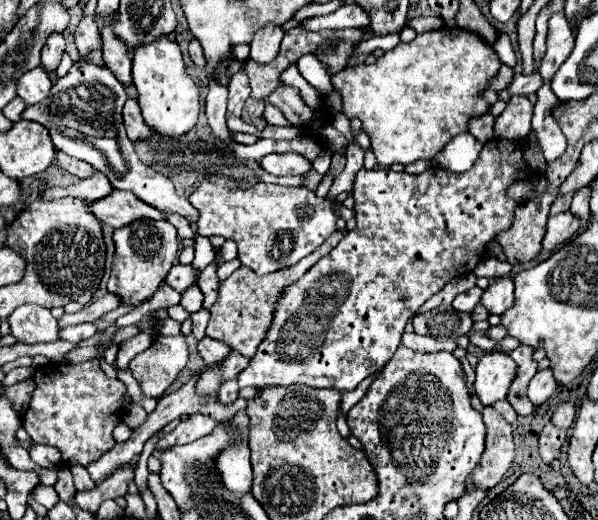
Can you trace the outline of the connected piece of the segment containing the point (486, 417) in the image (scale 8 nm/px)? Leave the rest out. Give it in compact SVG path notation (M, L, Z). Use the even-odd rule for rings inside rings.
M491 406L483 410L483 422L487 426L485 452L481 456L479 466L467 478L467 490L493 488L513 462L515 446L511 436L511 424L505 422L505 418L499 412L495 412Z

